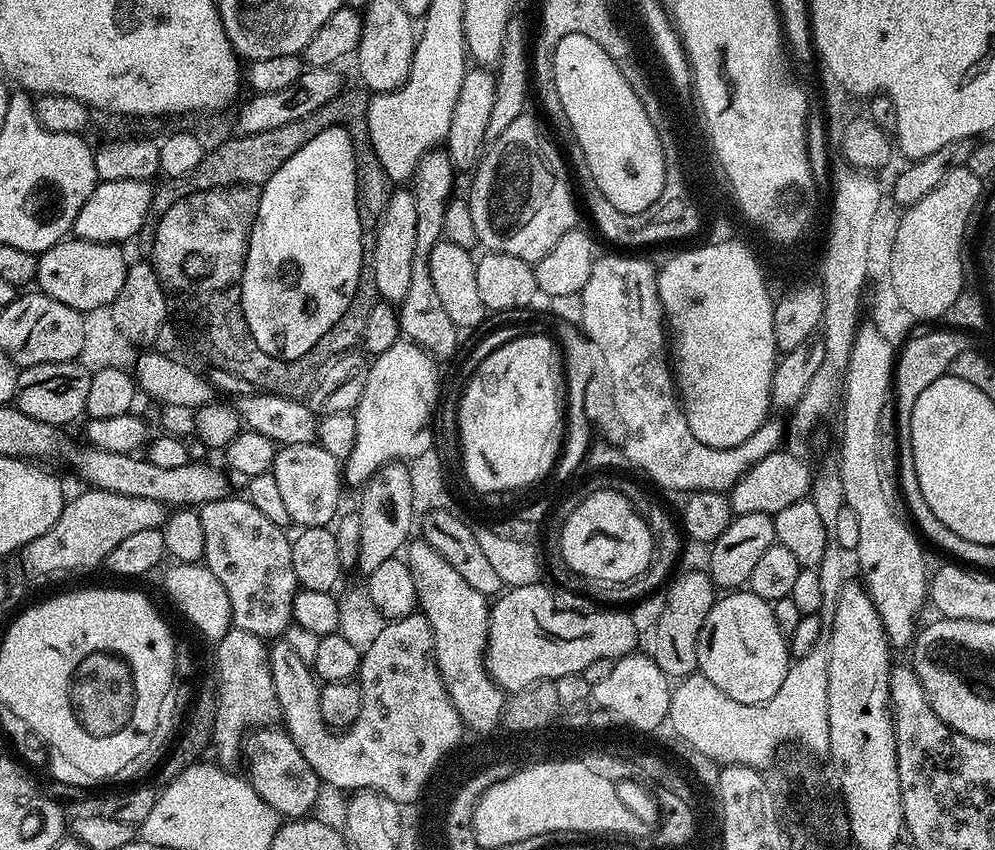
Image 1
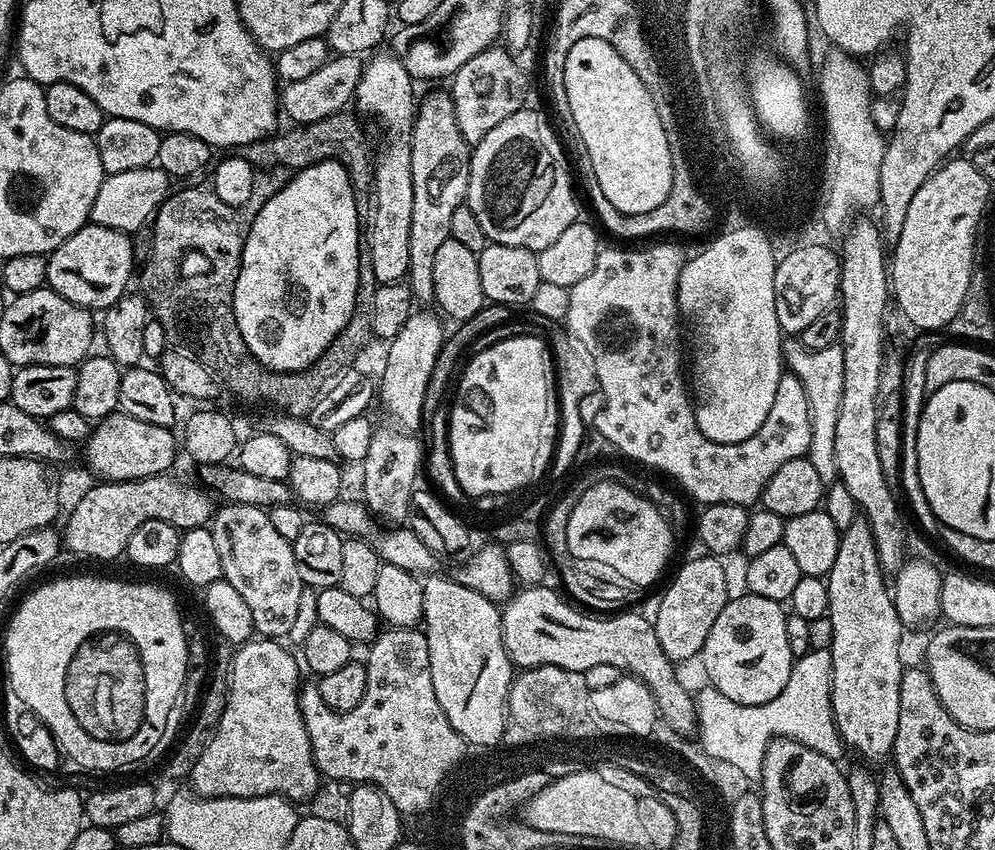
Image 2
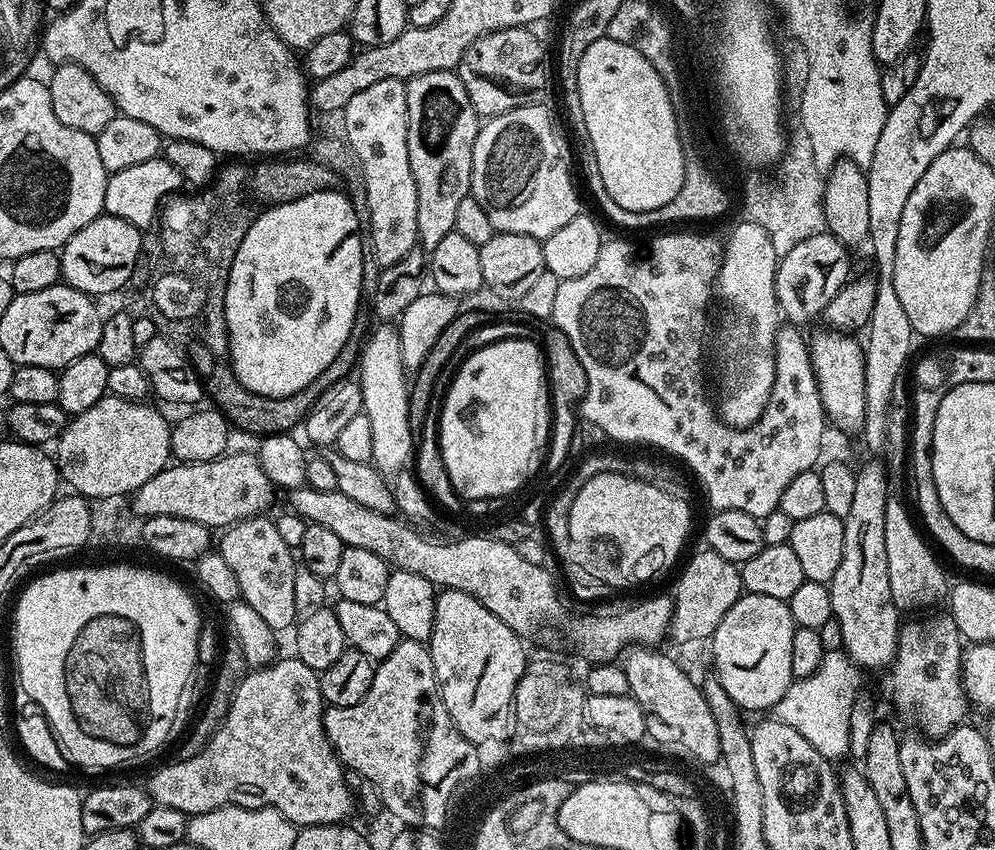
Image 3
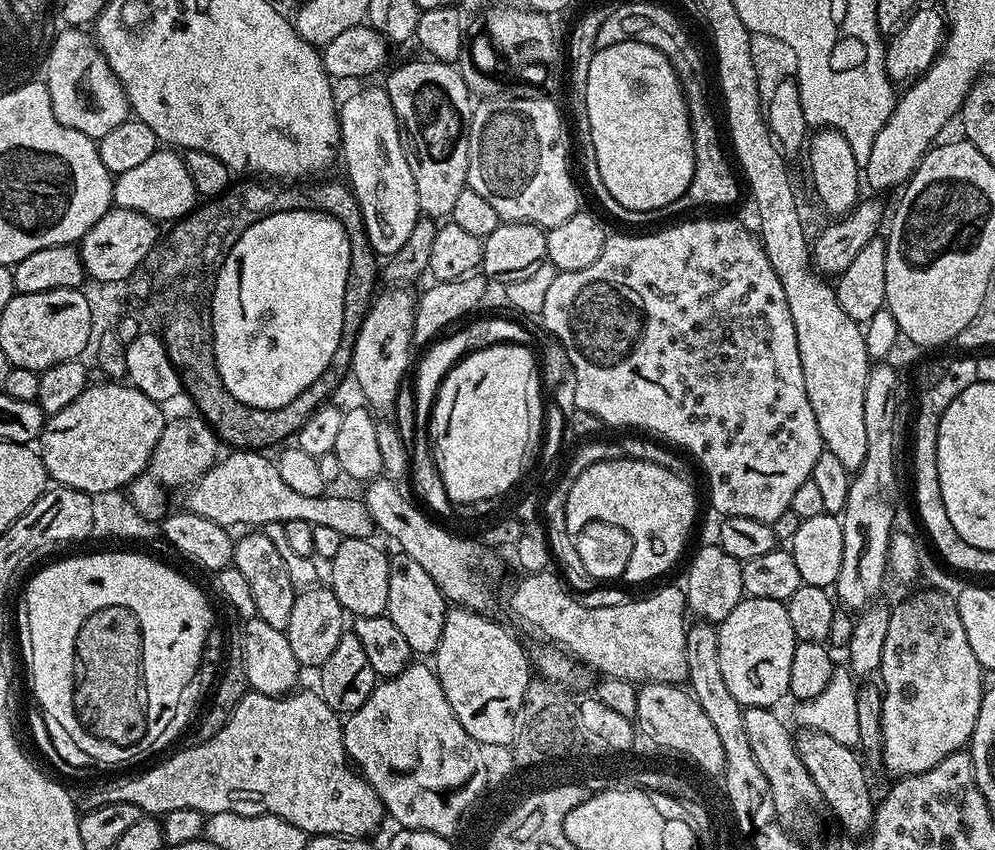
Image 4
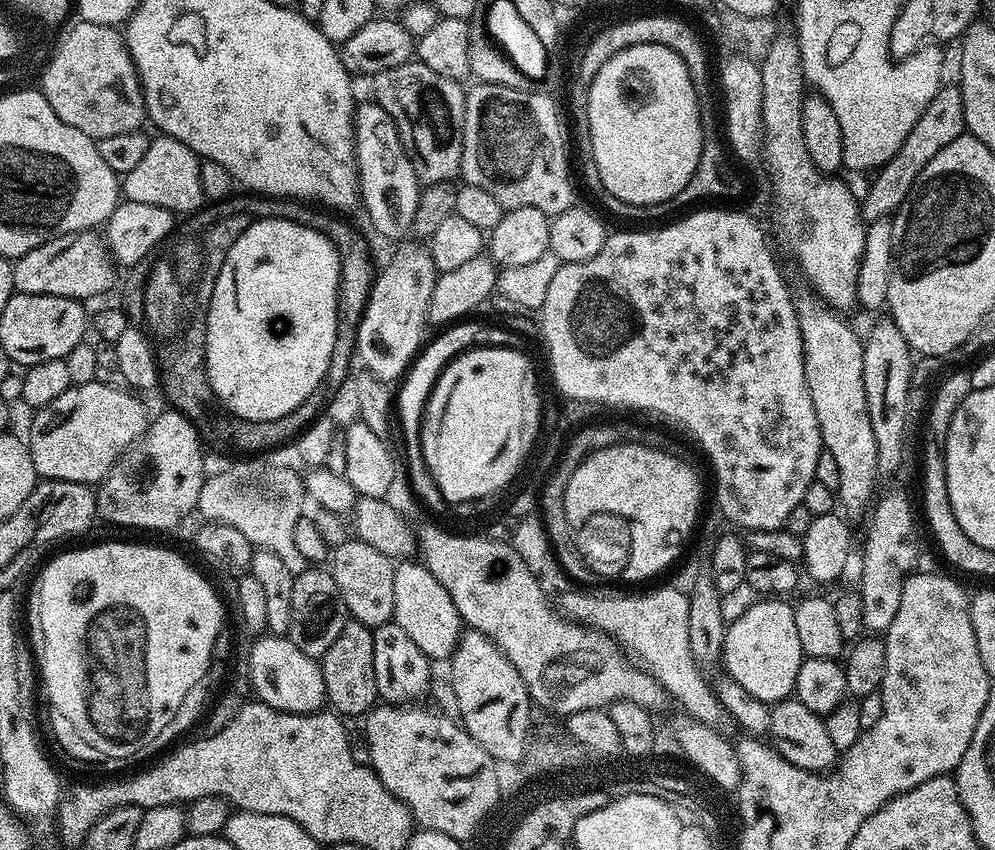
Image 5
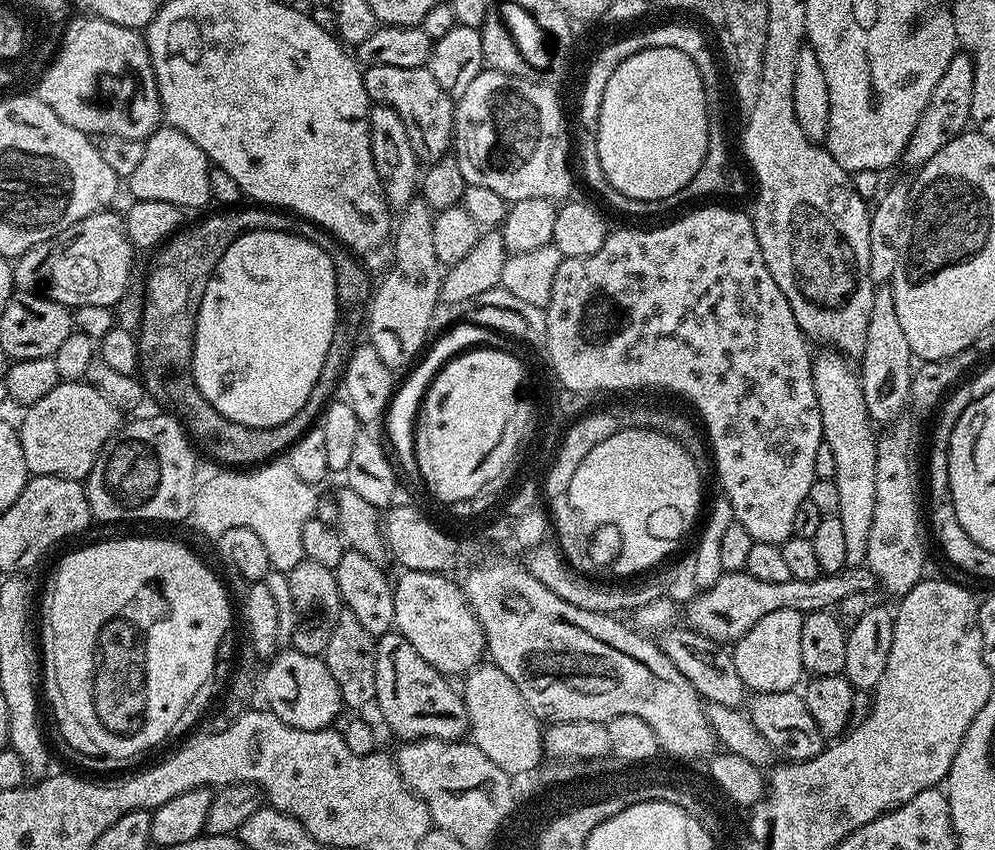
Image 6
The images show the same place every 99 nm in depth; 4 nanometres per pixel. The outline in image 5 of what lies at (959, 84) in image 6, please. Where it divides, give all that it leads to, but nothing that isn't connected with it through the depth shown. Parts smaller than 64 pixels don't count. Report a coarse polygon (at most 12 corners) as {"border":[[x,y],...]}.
{"border":[[945,83],[871,177],[871,222],[902,206],[930,158],[965,135],[962,94]]}

